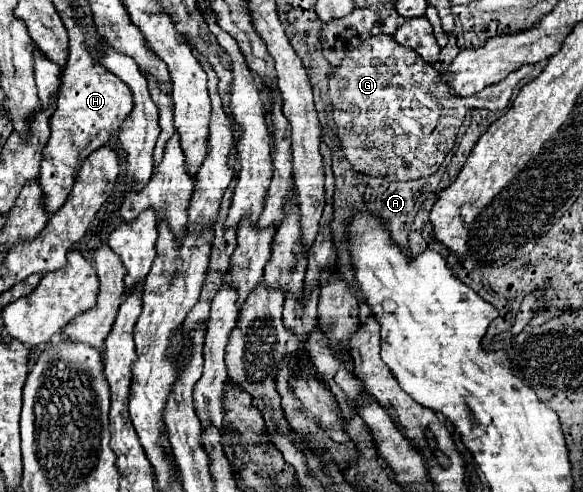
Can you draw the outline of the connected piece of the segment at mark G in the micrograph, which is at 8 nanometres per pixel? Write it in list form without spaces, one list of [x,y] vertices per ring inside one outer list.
[[[391,35],[369,37],[359,47],[351,49],[347,57],[343,57],[343,61],[329,79],[333,121],[337,125],[337,137],[343,147],[343,153],[351,167],[355,167],[363,175],[391,177],[391,181],[411,181],[429,177],[437,173],[445,155],[453,149],[465,113],[469,109],[503,111],[509,105],[515,85],[531,71],[533,65],[523,65],[519,71],[513,71],[497,85],[489,85],[481,93],[475,93],[471,97],[459,97],[449,93],[447,83],[441,81],[441,73],[433,65],[427,65],[413,49],[397,45]]]

